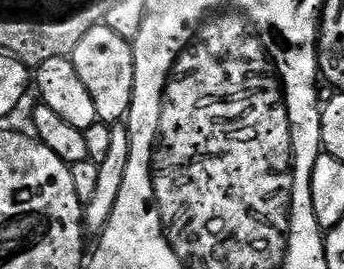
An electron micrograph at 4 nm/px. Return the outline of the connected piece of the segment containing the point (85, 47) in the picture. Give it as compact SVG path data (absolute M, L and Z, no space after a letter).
M97 24L78 40L71 52L74 68L78 68L78 77L94 99L94 112L97 119L109 124L120 124L127 119L128 109L134 96L134 56L132 42L118 36L118 32L110 32L110 28Z

